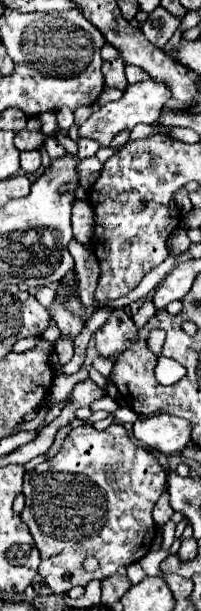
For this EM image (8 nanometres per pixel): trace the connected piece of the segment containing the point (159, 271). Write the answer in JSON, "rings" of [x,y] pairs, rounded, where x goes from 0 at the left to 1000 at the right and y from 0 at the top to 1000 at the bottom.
{"rings":[[[841,416],[816,429],[791,432],[751,445],[726,448],[697,465],[627,484],[612,484],[582,491],[537,494],[527,502],[547,504],[612,504],[642,501],[657,494],[672,494],[701,488],[726,488],[736,481],[771,473],[826,452],[876,437],[881,421],[861,416]]]}

